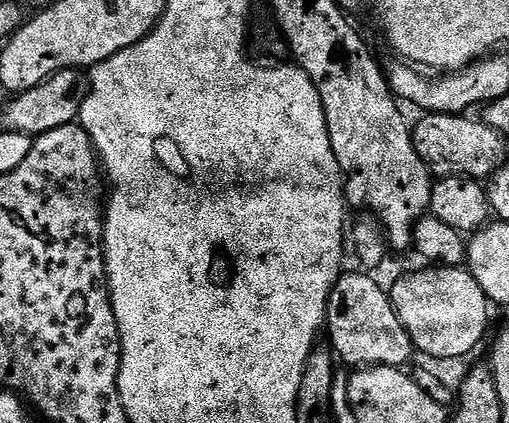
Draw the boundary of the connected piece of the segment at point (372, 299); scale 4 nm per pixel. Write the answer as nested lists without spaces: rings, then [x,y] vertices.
[[[367,272],[361,274],[340,273],[331,295],[327,298],[326,333],[331,333],[330,349],[336,359],[350,368],[368,366],[406,367],[413,355],[411,337],[401,324],[391,303],[391,295],[370,278]]]

